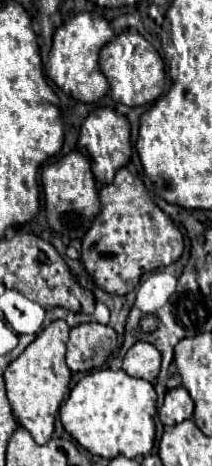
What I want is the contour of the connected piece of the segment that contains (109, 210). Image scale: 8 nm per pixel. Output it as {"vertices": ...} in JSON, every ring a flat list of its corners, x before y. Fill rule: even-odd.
{"vertices":[[120,168,112,184,100,190,102,212,96,216,92,228,82,240,82,262,94,276,96,286,110,294,128,294,138,284,144,272,176,262,182,254,184,242,174,222,148,198,140,176]]}

